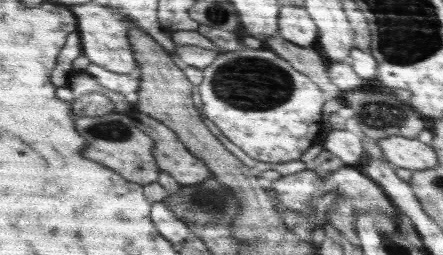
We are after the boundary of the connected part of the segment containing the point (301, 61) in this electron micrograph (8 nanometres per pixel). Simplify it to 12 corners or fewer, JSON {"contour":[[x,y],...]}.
{"contour":[[278,37],[263,44],[307,75],[324,91],[325,101],[343,99],[314,49]]}

